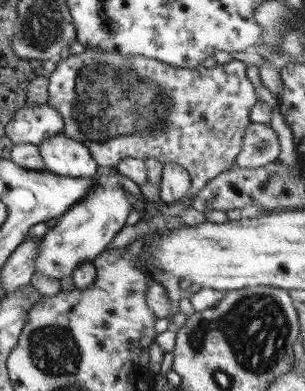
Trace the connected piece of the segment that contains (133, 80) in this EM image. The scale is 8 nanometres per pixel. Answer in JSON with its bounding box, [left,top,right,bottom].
[47,48,256,193]

